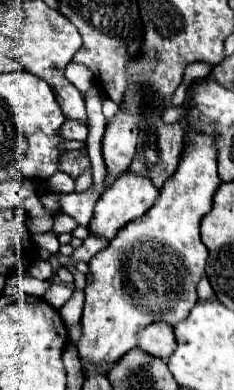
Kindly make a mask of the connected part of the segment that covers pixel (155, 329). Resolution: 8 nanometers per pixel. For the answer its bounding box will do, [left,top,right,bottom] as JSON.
[139,322,177,358]

